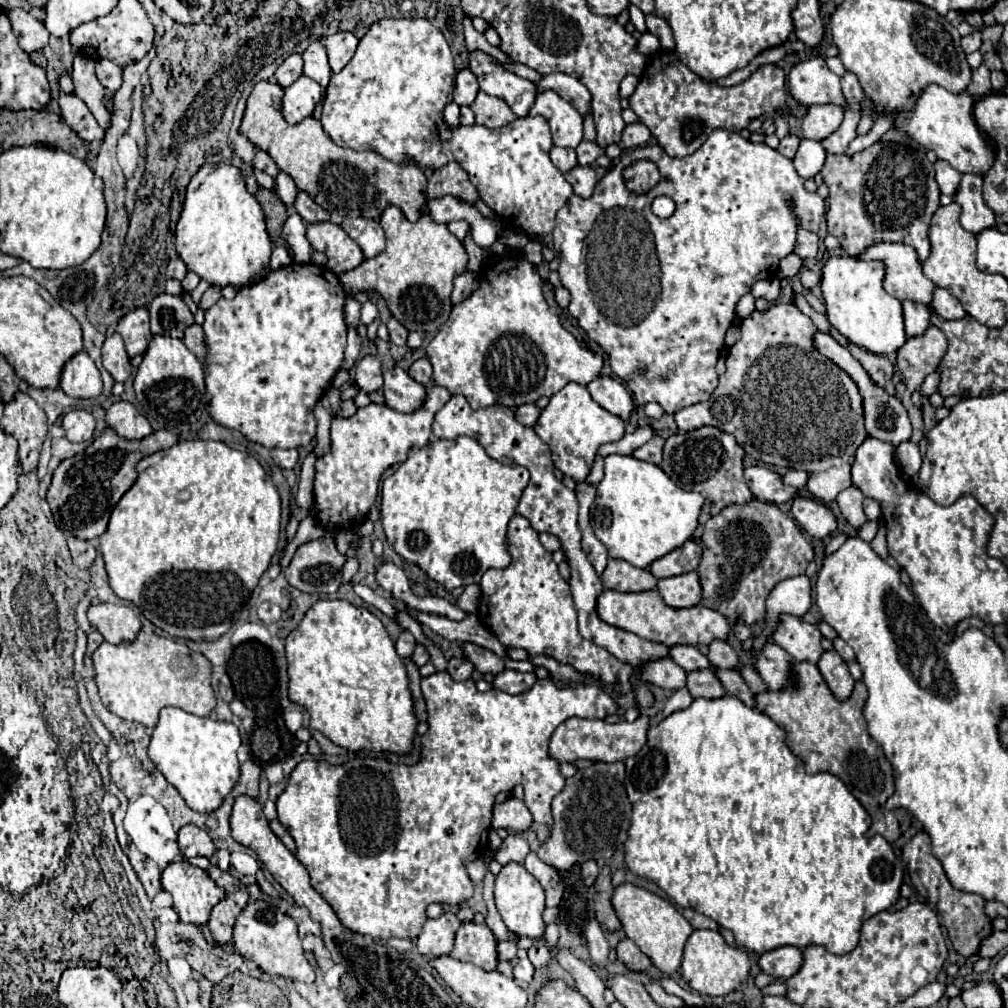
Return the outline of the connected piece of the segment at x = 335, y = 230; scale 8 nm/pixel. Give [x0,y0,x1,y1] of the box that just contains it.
[306,223,364,275]

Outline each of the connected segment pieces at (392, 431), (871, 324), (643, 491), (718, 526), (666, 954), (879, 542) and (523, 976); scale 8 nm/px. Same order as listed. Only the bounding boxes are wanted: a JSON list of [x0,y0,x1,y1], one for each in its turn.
[[314,385,452,531],[822,255,906,355],[590,455,704,569],[698,499,814,625],[612,883,694,975],[870,522,889,559],[514,959,534,983]]

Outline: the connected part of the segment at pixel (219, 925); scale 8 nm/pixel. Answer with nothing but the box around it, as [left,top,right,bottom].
[208,867,248,945]

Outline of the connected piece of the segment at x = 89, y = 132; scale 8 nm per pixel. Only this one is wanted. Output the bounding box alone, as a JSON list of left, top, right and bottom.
[58,91,104,143]

